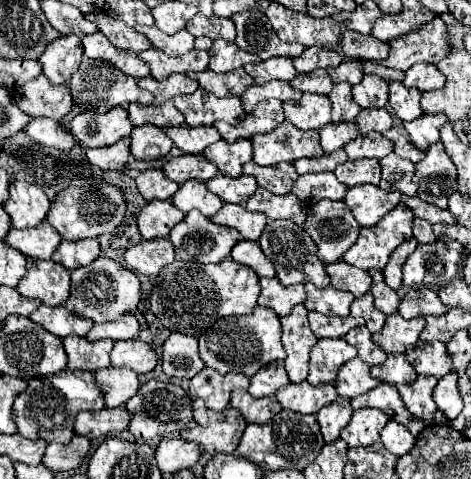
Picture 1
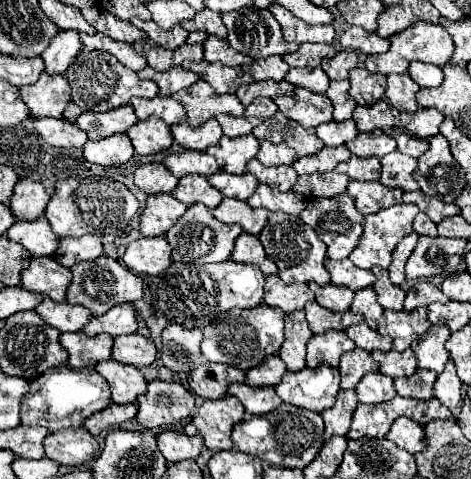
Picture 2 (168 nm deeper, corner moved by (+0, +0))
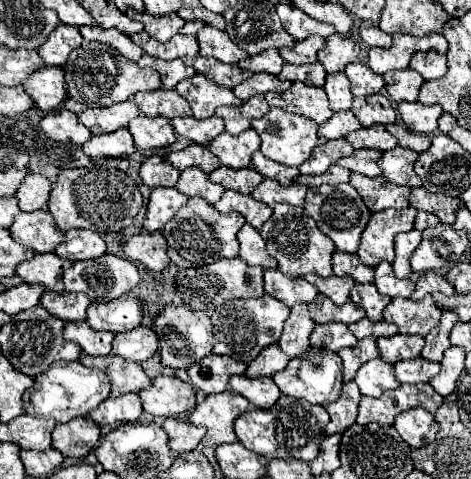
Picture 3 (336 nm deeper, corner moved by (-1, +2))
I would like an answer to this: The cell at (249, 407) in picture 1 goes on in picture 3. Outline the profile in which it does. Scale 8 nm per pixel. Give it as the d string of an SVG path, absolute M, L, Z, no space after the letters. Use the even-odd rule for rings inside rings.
M232 376L230 378L230 388L244 398L256 408L270 408L278 396L280 390L274 384L272 378L246 378L246 376Z

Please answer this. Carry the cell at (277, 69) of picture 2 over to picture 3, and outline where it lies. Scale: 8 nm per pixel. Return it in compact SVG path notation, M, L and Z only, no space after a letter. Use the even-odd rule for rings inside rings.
M268 48L252 58L244 58L238 62L240 68L246 68L250 72L270 72L270 74L278 74L284 66L284 60L282 56L278 54L278 50L274 48Z

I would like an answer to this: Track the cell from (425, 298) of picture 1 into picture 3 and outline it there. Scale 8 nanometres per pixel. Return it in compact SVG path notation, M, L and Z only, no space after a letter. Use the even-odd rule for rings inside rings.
M426 272L418 278L416 282L416 290L412 292L412 300L422 300L426 294L434 294L434 292L442 292L446 296L452 296L454 294L454 286L440 274L434 274L434 272Z

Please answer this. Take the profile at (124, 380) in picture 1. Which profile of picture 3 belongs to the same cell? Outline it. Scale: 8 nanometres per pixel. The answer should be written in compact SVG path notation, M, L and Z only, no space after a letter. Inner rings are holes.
M114 354L108 356L82 356L82 364L90 368L98 368L110 376L112 396L122 396L128 392L140 392L152 384L140 364L118 358Z

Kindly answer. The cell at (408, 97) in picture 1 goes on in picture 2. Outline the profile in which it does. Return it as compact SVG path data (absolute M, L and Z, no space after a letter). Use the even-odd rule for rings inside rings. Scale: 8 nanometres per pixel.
M391 74L387 76L387 92L385 98L391 102L391 106L397 112L415 112L417 94L419 86L409 78L409 74Z

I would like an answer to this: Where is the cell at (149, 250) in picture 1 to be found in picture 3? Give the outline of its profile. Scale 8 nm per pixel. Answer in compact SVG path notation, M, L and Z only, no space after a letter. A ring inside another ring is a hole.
M140 232L132 236L124 244L124 254L132 262L142 262L148 270L160 272L170 264L170 258L166 254L166 240L160 232Z

